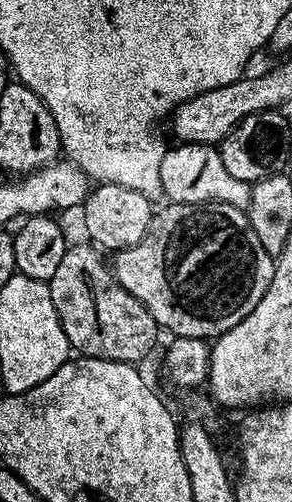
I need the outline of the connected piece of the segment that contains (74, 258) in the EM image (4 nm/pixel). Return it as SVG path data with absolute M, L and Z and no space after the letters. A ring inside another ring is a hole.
M68 245L65 256L61 256L61 264L57 264L57 272L53 272L49 283L53 308L61 320L65 336L69 340L72 351L78 352L82 357L139 364L139 361L154 348L155 337L161 334L161 327L155 323L145 304L137 300L137 296L121 288L105 258L103 262L104 255L94 245L86 245Z

